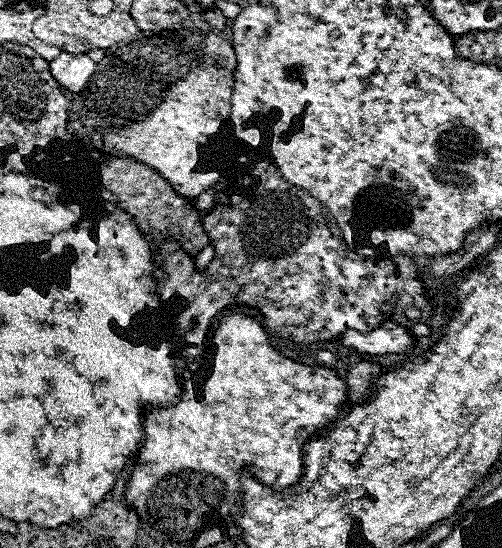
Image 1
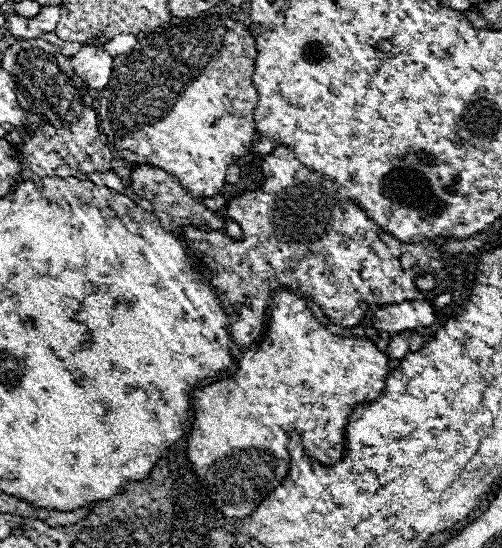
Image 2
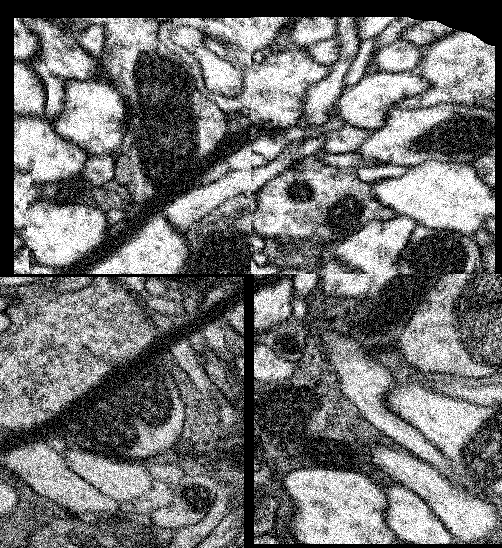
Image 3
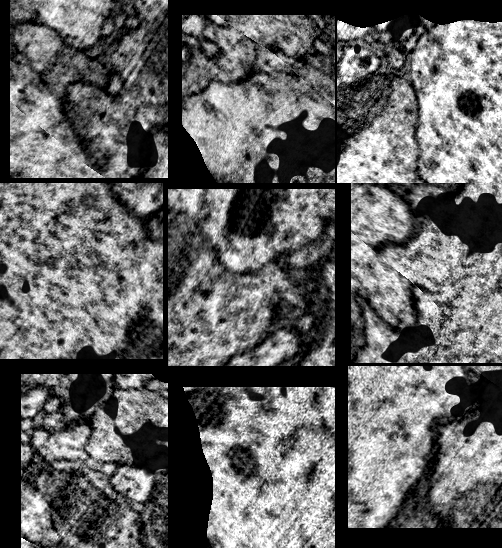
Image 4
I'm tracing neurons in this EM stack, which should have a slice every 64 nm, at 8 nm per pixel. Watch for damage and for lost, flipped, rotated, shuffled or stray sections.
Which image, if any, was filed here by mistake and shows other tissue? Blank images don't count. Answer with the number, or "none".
3

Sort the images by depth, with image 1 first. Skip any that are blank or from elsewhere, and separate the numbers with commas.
1, 4, 2

